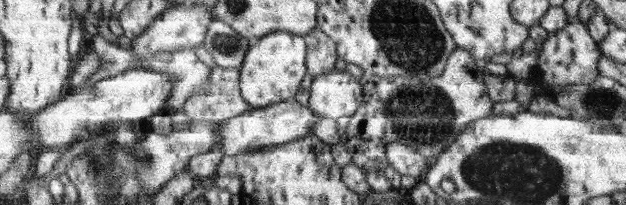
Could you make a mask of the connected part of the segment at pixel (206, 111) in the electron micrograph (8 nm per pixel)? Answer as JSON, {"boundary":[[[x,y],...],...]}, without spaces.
{"boundary":[[[216,66],[211,69],[210,82],[190,98],[182,111],[196,121],[222,123],[249,111],[242,97],[241,69]]]}

